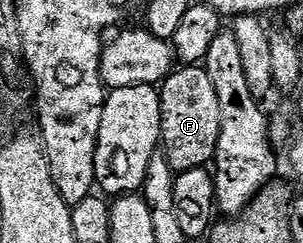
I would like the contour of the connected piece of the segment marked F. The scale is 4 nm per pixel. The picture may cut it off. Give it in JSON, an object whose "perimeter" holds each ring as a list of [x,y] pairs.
{"perimeter":[[[182,65],[160,84],[162,96],[161,150],[174,172],[206,167],[213,160],[220,137],[220,101],[205,66]]]}

